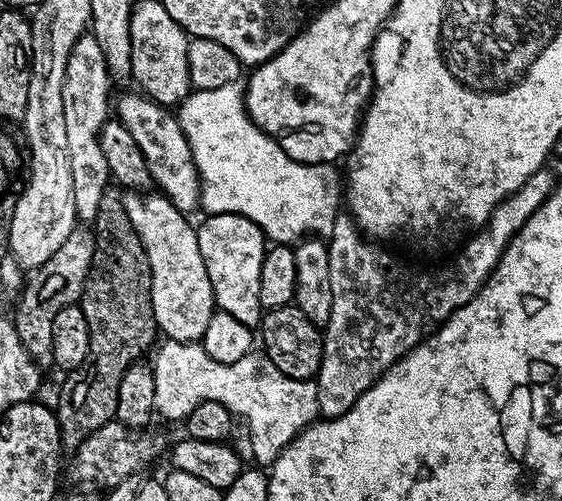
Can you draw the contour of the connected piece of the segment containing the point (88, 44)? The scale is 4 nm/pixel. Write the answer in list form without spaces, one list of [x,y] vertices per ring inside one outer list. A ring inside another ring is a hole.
[[[83,35],[75,43],[67,59],[67,71],[63,75],[63,119],[67,123],[67,151],[71,159],[71,183],[75,195],[75,211],[82,222],[89,223],[96,218],[99,211],[99,199],[103,191],[110,188],[111,174],[109,164],[103,155],[101,146],[101,128],[111,117],[111,99],[109,103],[109,68],[103,59],[103,47],[91,35]]]

